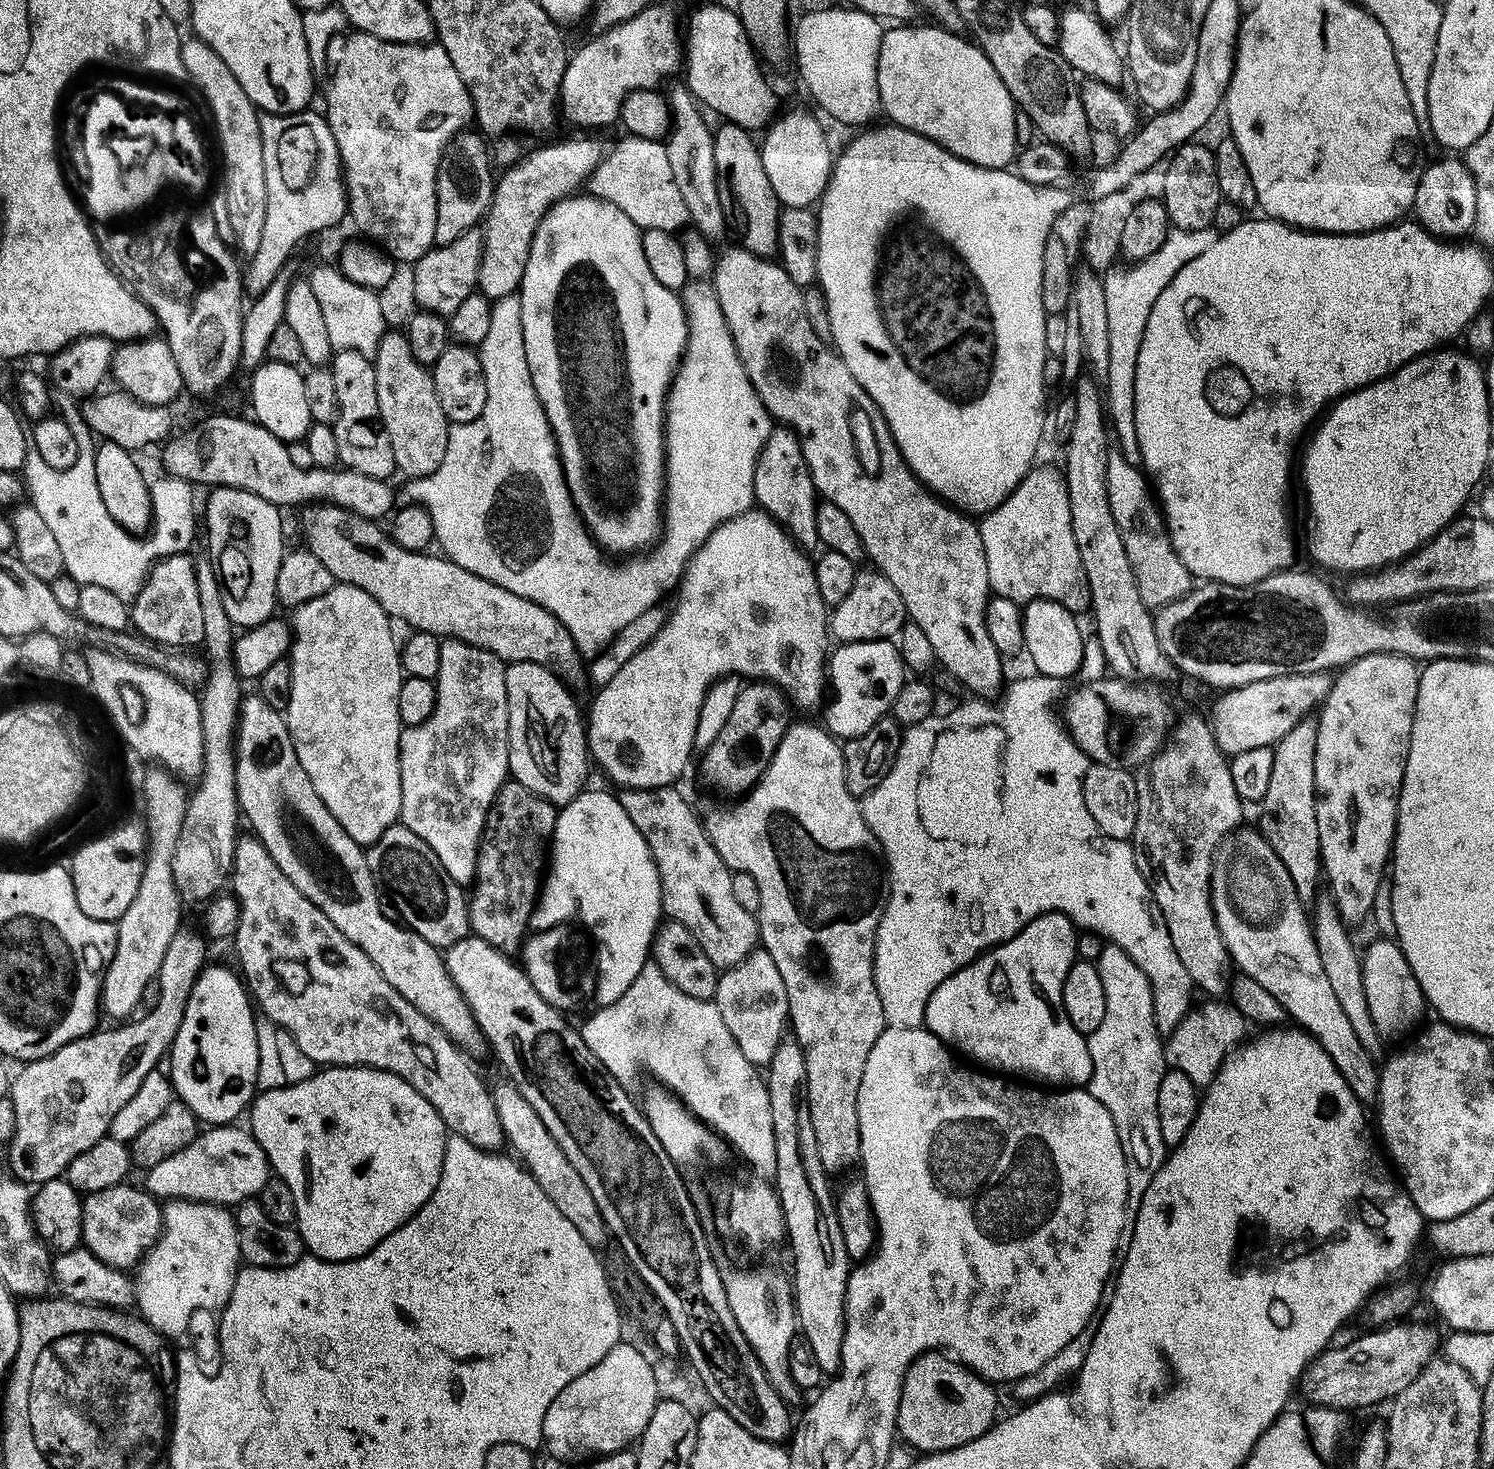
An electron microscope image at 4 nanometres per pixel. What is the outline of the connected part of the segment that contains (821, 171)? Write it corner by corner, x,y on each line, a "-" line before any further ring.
792,108
789,112
781,111
767,125
768,133
764,140
759,141
762,154
762,166
766,166
766,178
770,178
770,186
774,186
774,194
779,198
784,208
812,208
823,197
828,189
828,179
832,176
834,151
828,145
828,136
824,128
808,112
800,108

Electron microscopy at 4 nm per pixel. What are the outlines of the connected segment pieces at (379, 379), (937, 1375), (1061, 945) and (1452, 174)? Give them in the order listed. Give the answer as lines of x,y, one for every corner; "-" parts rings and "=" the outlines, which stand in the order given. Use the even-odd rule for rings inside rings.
385,331
378,342
378,350
374,357
374,378
378,390
378,410
384,423
386,434
390,438
390,446
394,450
394,462
397,469
405,472
408,478
429,476
442,462
442,454
446,454
448,429
450,427
446,414
442,414
442,406
438,403
438,390
434,390
434,378
431,371
419,360
418,352
411,348
407,335
403,331
=
937,1350
926,1352
908,1367
902,1382
902,1394
898,1406
896,1426
901,1437
905,1436
921,1453
948,1452
960,1448
987,1432
997,1419
996,1392
989,1381
983,1380
959,1360
=
1048,912
1034,918
1034,922
1014,934
1014,938
987,949
977,960
970,961
962,970
950,974
950,978
946,978
946,982
942,982
942,986
930,994
923,1027
961,1057
969,1056
964,1058
985,1069
1011,1074
1040,1086
1087,1085
1092,1078
1088,1041
1084,1034
1074,1028
1063,1005
1063,984
1072,964
1078,960
1076,935
1076,925
1061,912
=
1463,159
1436,160
1425,167
1422,178
1418,182
1418,190
1414,194
1411,211
1416,212
1415,219
1428,232
1448,234
1444,232
1468,232
1476,227
1476,211
1478,210
1478,190
1474,186
1474,178

